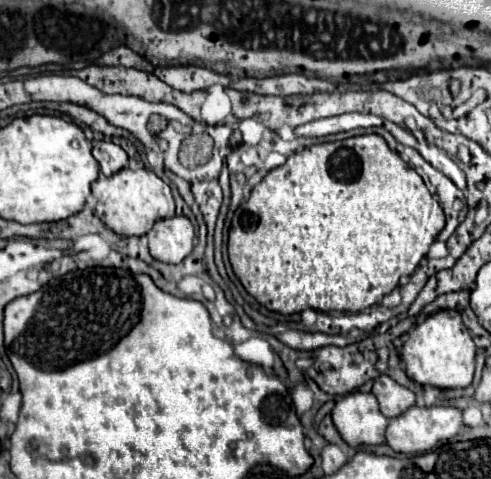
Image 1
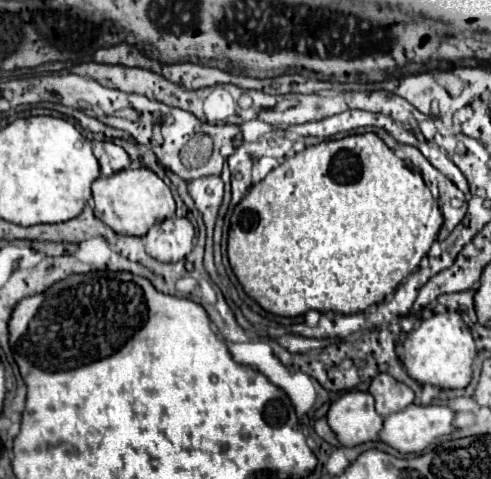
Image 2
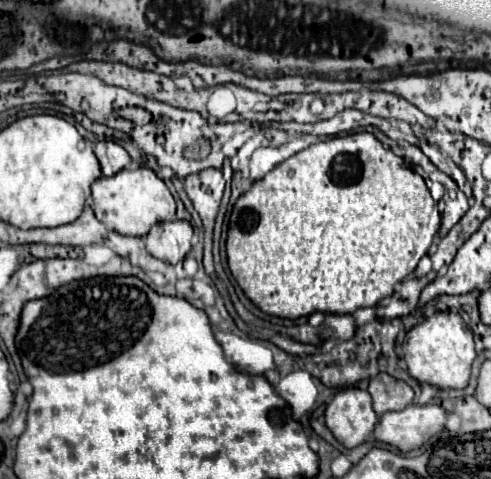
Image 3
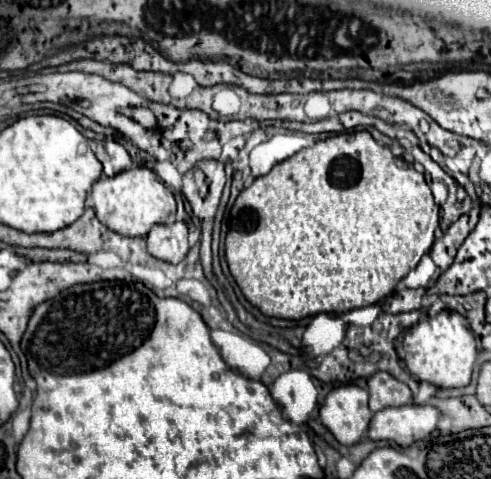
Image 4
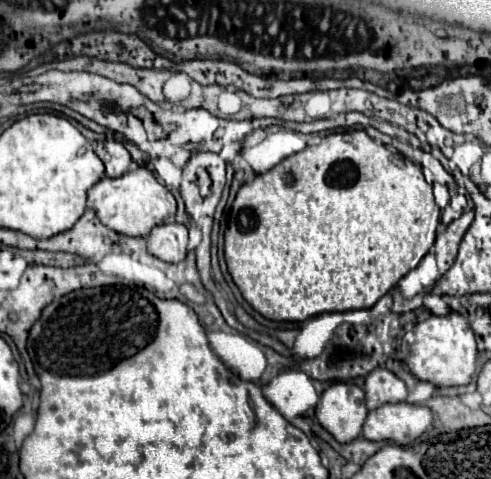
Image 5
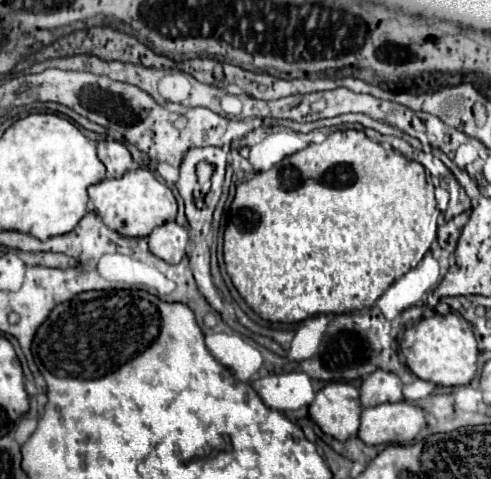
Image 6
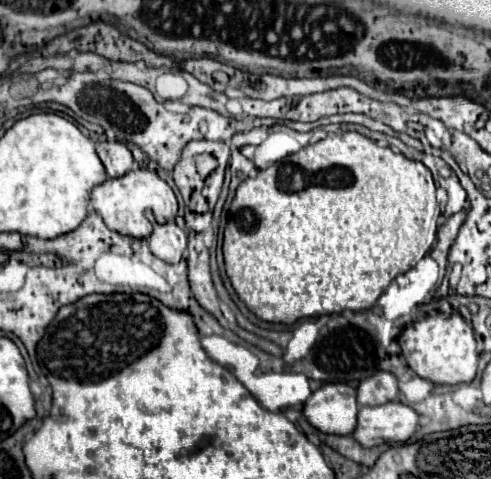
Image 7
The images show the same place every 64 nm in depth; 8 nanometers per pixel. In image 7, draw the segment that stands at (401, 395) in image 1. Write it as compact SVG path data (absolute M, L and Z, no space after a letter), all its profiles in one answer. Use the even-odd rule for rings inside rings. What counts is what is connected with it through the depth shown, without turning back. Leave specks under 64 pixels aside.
M376 372L374 376L358 384L356 400L362 406L376 406L390 400L398 400L398 380L390 372Z

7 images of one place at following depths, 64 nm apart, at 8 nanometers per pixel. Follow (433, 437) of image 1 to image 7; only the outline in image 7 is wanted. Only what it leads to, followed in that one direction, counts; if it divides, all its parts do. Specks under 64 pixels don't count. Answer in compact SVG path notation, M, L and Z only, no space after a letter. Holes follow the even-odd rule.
M388 402L380 406L362 406L352 438L362 448L372 448L384 442L406 442L418 428L418 414L402 404Z

